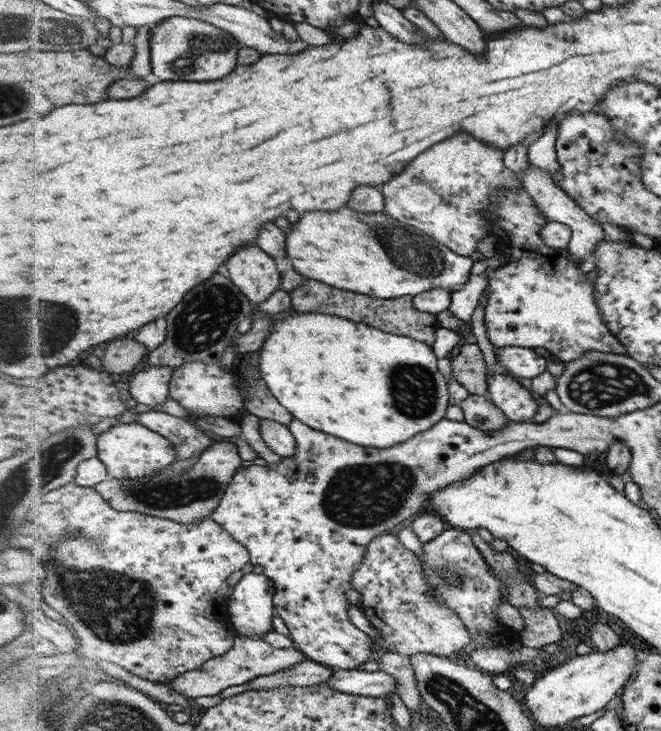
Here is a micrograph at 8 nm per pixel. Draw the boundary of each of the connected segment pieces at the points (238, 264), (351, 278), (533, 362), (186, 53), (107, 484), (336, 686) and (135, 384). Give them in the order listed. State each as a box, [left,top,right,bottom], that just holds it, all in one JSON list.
[[226,246,280,303],[286,208,472,300],[496,346,546,380],[152,16,244,80],[95,441,244,524],[326,668,396,698],[130,364,175,406]]

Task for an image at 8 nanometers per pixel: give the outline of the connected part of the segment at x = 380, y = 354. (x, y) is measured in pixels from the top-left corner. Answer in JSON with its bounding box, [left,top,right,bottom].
[260,312,448,448]

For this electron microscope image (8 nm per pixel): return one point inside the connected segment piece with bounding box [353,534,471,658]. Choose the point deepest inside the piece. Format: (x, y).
(396, 597)

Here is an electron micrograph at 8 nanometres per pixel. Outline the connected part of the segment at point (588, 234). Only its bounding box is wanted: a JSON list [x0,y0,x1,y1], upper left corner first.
[520,165,606,261]

